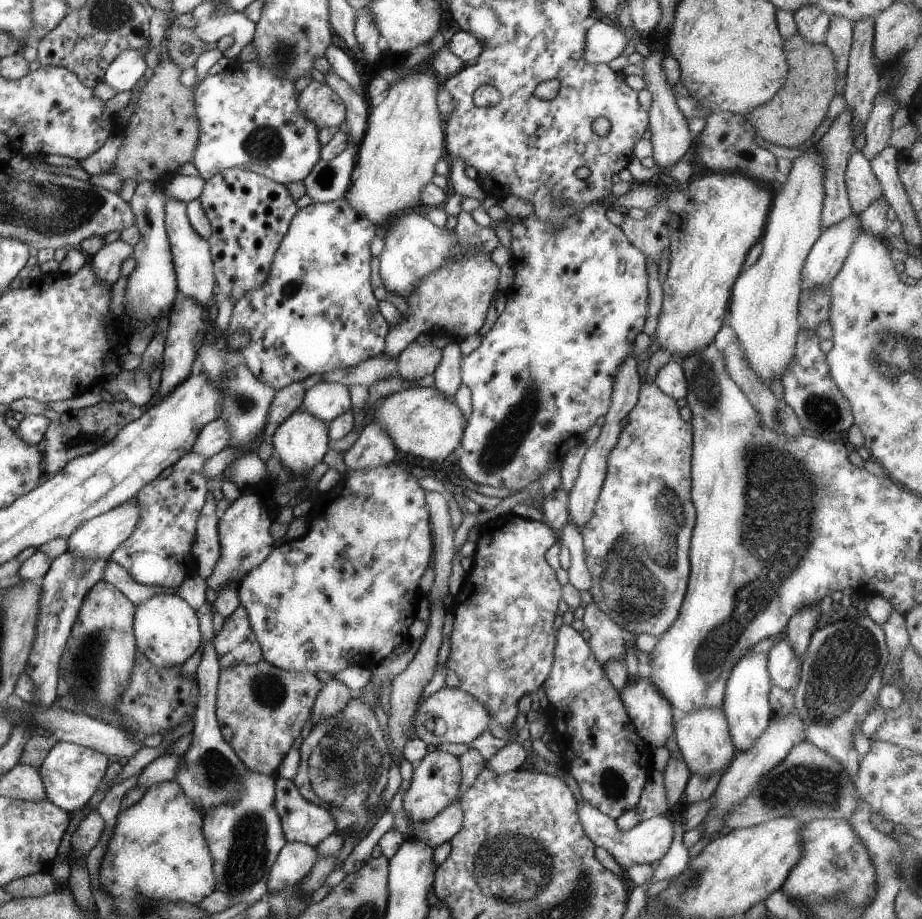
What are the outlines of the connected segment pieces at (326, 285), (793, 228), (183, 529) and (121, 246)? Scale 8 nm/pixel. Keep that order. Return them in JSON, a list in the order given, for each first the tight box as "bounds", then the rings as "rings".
[{"bounds":[227,198,387,391],"rings":[[[345,198],[310,203],[297,209],[281,238],[267,272],[265,282],[245,290],[232,306],[227,330],[243,330],[249,336],[247,346],[239,348],[251,374],[276,391],[312,374],[324,374],[335,368],[351,368],[377,356],[385,346],[387,322],[378,309],[378,301],[369,287],[369,242],[378,229],[365,216],[355,212]]]},{"bounds":[728,147,824,384],"rings":[[[809,147],[791,160],[791,169],[786,176],[780,191],[772,198],[772,203],[766,218],[764,231],[760,236],[762,246],[759,258],[747,270],[741,269],[739,276],[732,286],[730,303],[728,306],[729,324],[737,334],[740,349],[759,382],[770,384],[775,378],[782,378],[790,364],[795,350],[795,341],[801,324],[799,322],[799,293],[801,291],[803,263],[822,231],[821,209],[824,195],[823,165],[820,163],[819,153],[815,147]]]},{"bounds":[109,451,207,588],"rings":[[[189,451],[172,464],[169,476],[151,480],[134,494],[142,513],[133,532],[113,549],[109,560],[122,566],[139,584],[178,588],[184,579],[196,573],[192,544],[199,510],[207,496],[207,478],[202,473],[207,459]]]},{"bounds":[90,239,132,286],"rings":[[[119,239],[104,244],[90,257],[97,278],[109,286],[120,277],[121,263],[132,256],[132,246]]]}]

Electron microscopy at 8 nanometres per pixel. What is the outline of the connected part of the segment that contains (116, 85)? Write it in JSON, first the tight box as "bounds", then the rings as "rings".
{"bounds":[101,49,145,94],"rings":[[[139,49],[123,50],[105,68],[101,82],[119,94],[119,92],[130,90],[142,77],[145,68],[144,56],[141,56]]]}

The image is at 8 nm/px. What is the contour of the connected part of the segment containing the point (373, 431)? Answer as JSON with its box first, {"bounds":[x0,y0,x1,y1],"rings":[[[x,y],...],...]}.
{"bounds":[342,422,399,470],"rings":[[[377,422],[366,424],[352,446],[342,456],[344,464],[351,470],[370,469],[387,464],[399,457],[389,436],[377,426]]]}

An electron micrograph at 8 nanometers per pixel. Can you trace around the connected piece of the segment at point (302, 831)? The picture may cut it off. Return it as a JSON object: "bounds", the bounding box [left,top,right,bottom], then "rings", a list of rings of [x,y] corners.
{"bounds":[273,777,335,848],"rings":[[[275,777],[273,806],[279,815],[286,842],[303,843],[315,848],[335,832],[335,819],[324,808],[307,802],[293,781]]]}

